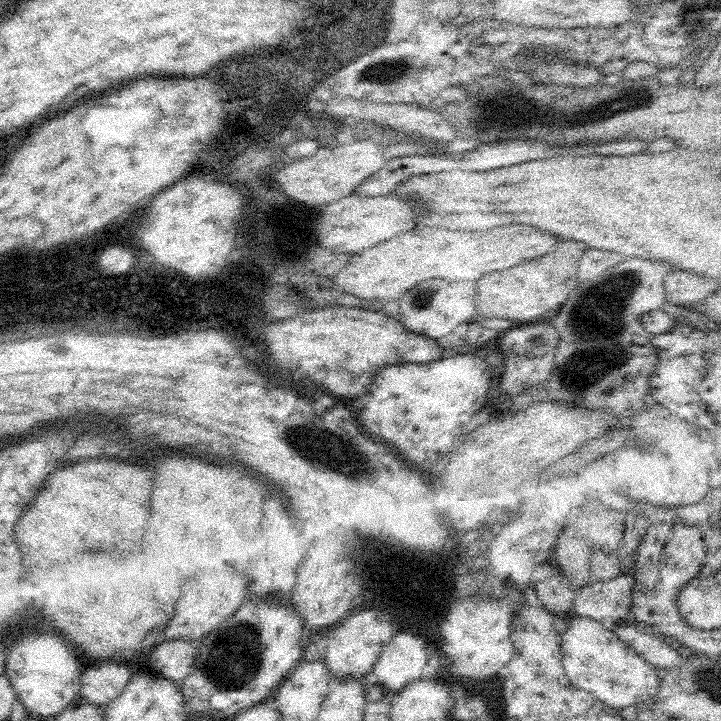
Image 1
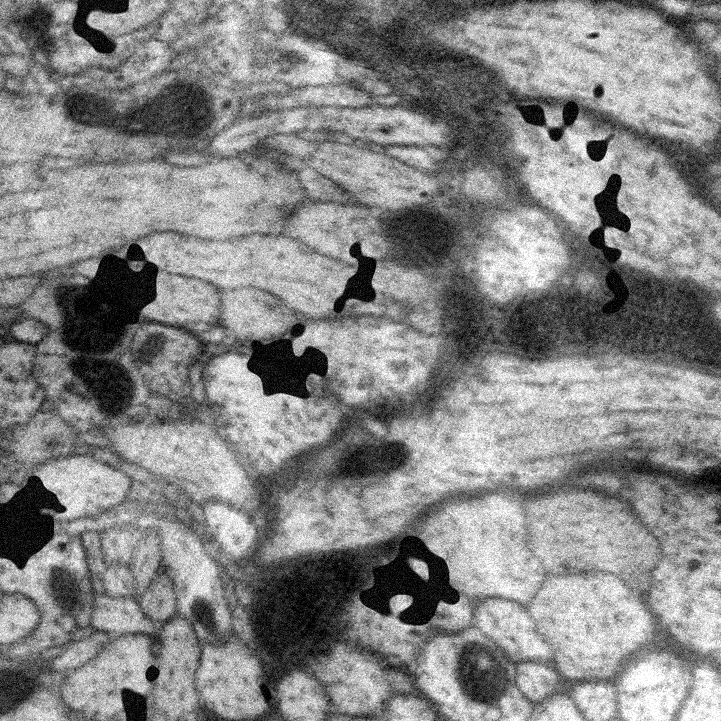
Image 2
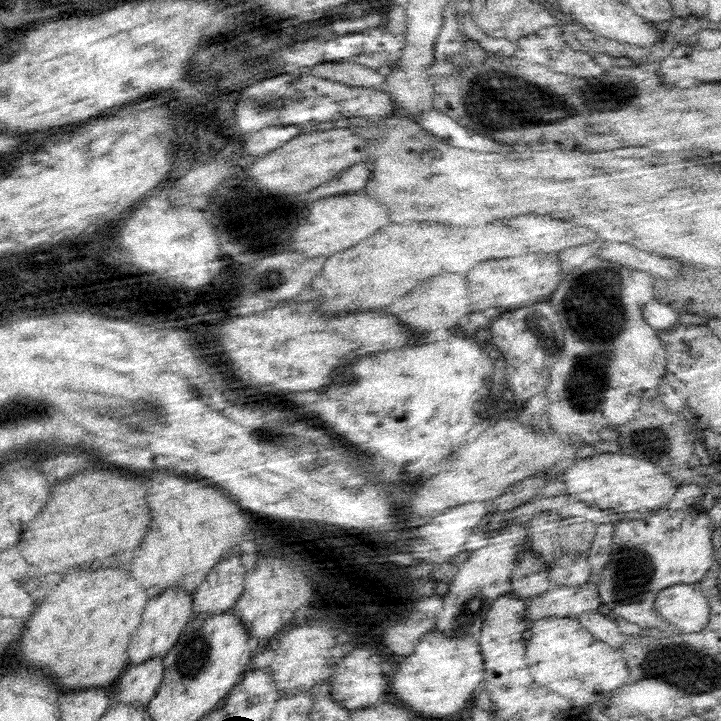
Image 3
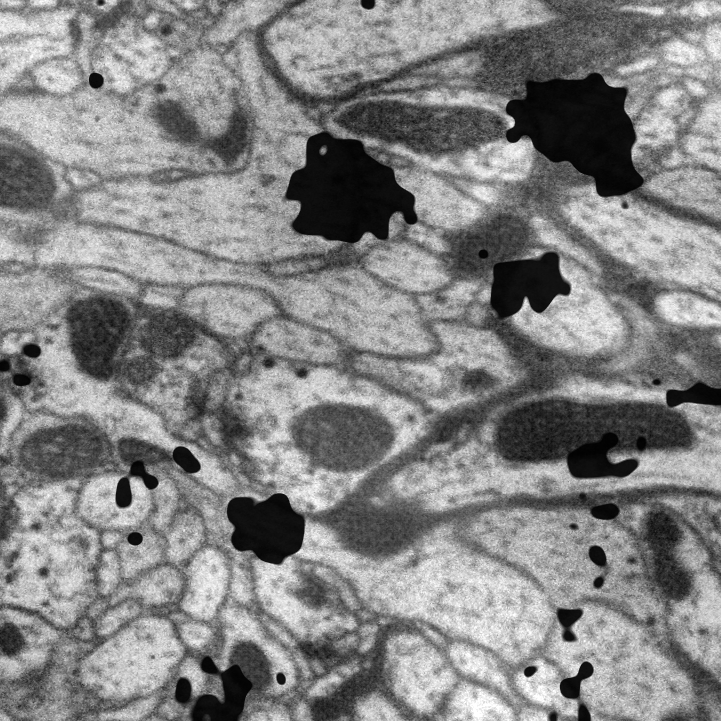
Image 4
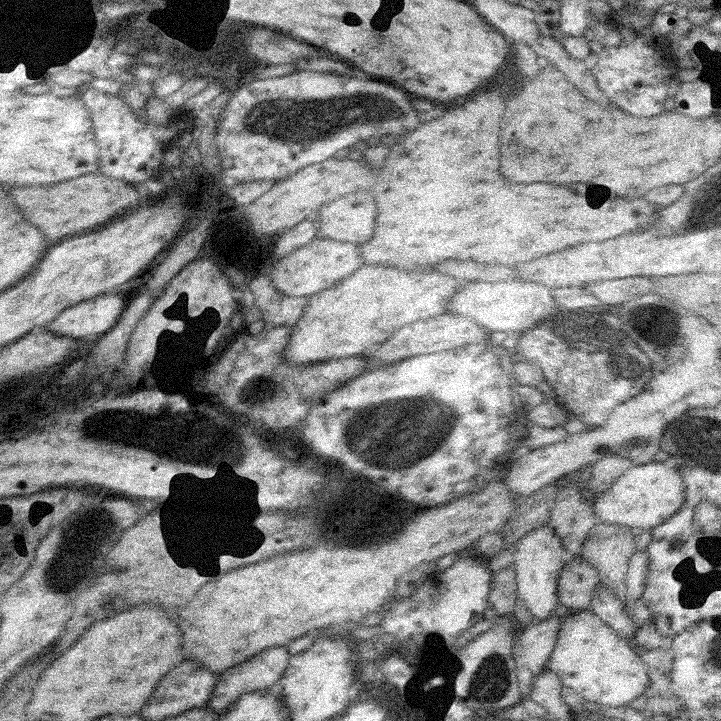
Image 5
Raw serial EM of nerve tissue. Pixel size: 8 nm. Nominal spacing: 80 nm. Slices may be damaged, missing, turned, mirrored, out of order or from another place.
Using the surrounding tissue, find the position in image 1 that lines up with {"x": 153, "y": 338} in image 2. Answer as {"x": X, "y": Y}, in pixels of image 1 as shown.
{"x": 537, "y": 334}

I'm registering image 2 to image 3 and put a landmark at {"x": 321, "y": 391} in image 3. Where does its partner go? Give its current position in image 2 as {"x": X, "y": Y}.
{"x": 350, "y": 403}

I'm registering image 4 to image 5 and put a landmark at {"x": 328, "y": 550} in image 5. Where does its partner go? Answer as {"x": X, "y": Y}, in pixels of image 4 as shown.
{"x": 415, "y": 548}

